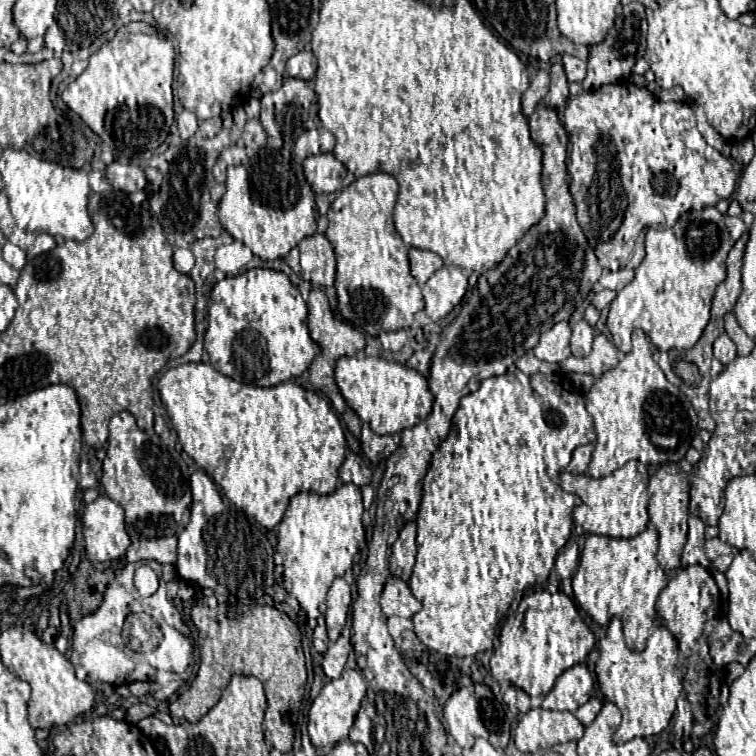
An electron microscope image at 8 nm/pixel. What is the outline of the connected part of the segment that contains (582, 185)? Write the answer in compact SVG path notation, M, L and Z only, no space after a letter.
M633 82L605 84L599 90L585 92L585 94L579 94L579 96L571 96L567 100L565 110L563 110L563 126L565 126L565 130L569 130L567 174L569 174L569 190L571 190L571 196L575 200L575 208L577 208L577 222L579 222L579 226L583 228L583 232L587 236L593 236L593 240L595 240L595 254L597 254L598 261L601 266L610 271L617 271L617 268L621 267L636 269L639 266L645 257L645 234L649 226L654 228L669 228L687 210L701 210L703 206L713 206L721 198L725 198L725 200L731 198L733 192L735 192L737 172L735 172L733 164L721 152L717 152L715 148L711 148L705 142L705 138L697 130L693 108L689 104L685 104L685 102L659 102L647 88L637 88Z

